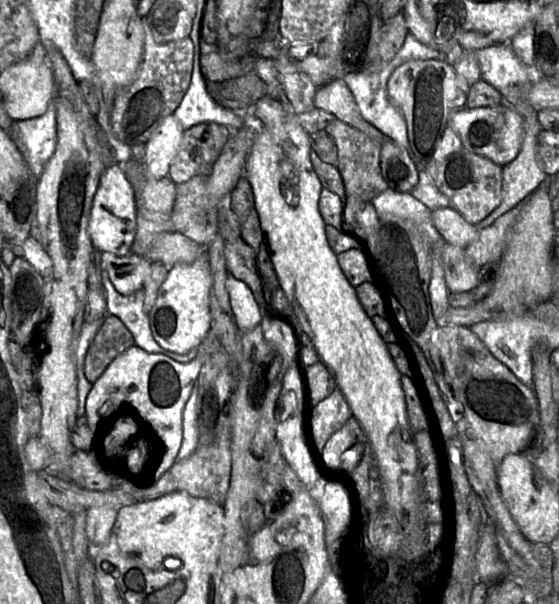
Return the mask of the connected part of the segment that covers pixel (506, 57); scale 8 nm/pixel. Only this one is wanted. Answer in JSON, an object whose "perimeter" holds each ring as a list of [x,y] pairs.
{"perimeter":[[[495,44],[474,51],[482,79],[498,90],[538,82],[543,78],[537,66],[524,64],[510,45]]]}

